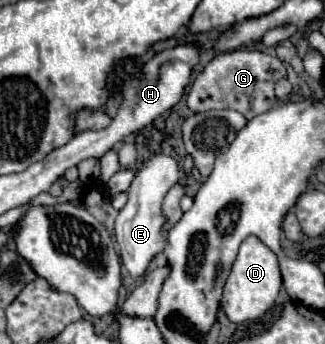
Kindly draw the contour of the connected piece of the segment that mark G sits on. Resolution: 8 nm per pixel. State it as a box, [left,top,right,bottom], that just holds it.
[187,49,287,119]

